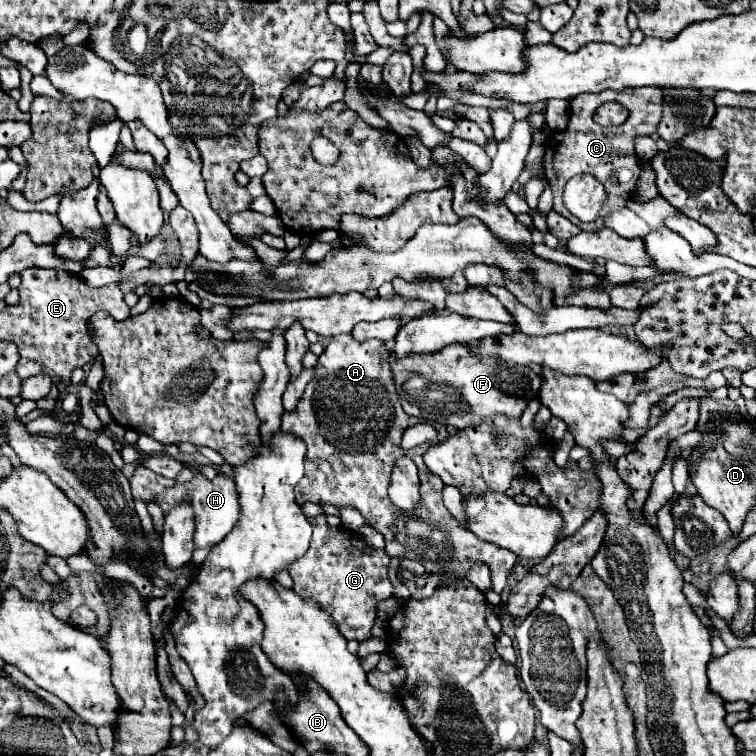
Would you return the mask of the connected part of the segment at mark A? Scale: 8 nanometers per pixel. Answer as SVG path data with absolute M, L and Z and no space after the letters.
M342 335L330 339L324 353L318 357L314 379L308 383L296 413L282 415L282 431L300 437L308 447L306 473L296 485L296 503L324 501L338 509L352 505L366 517L370 527L384 535L385 551L391 558L419 560L428 569L426 573L442 573L438 589L456 579L466 579L468 571L478 561L484 561L490 567L494 591L500 593L518 557L492 543L476 539L472 531L460 527L442 503L442 481L434 479L420 459L416 461L422 481L420 509L410 515L394 507L388 499L392 467L396 459L404 457L404 449L400 449L402 433L418 421L416 417L406 415L400 405L388 357L390 351L380 339L358 343L356 349L342 349Z

